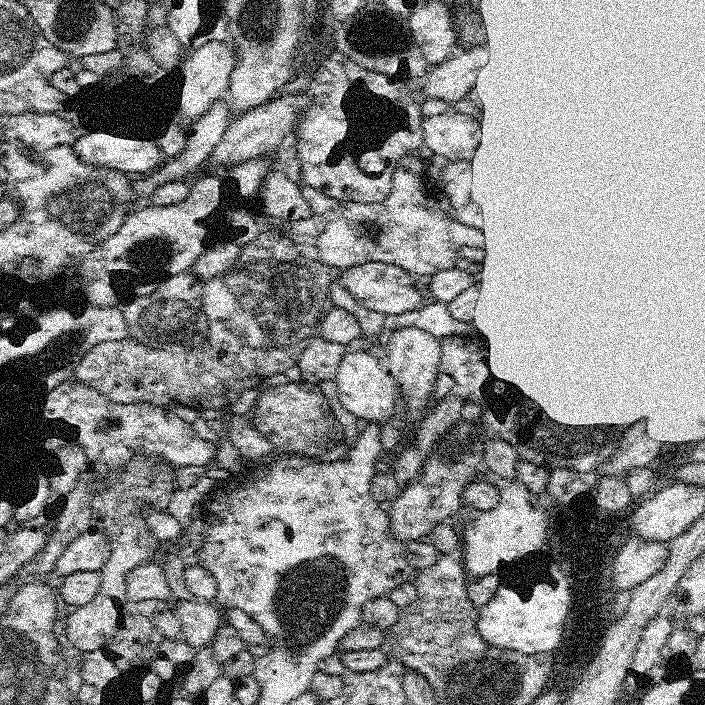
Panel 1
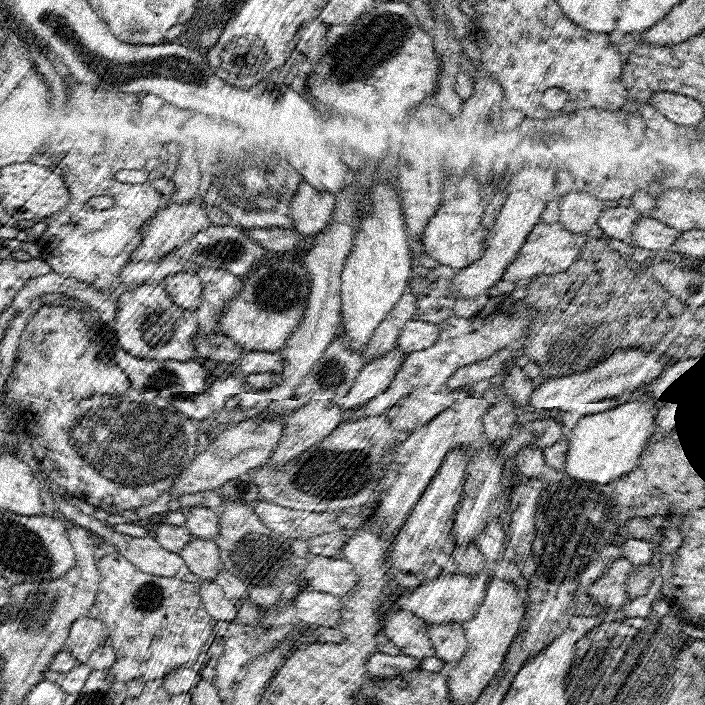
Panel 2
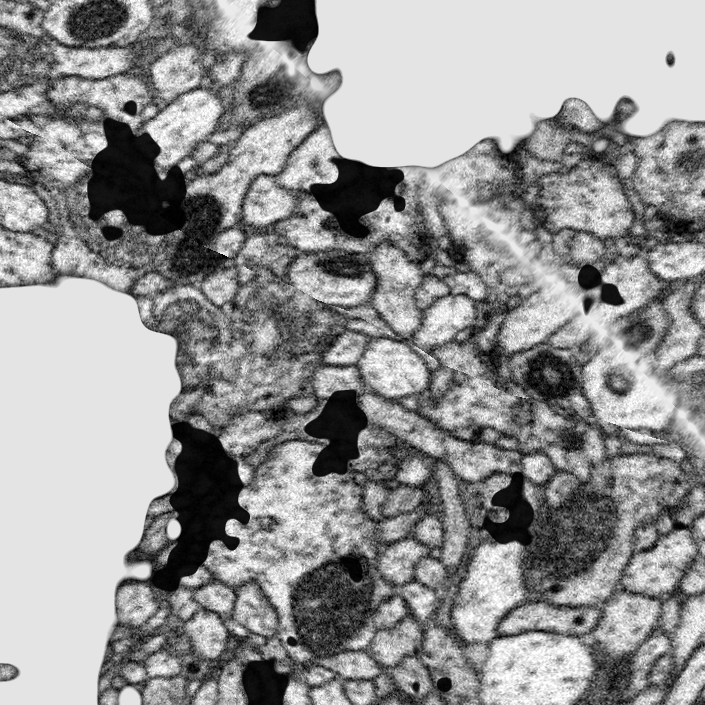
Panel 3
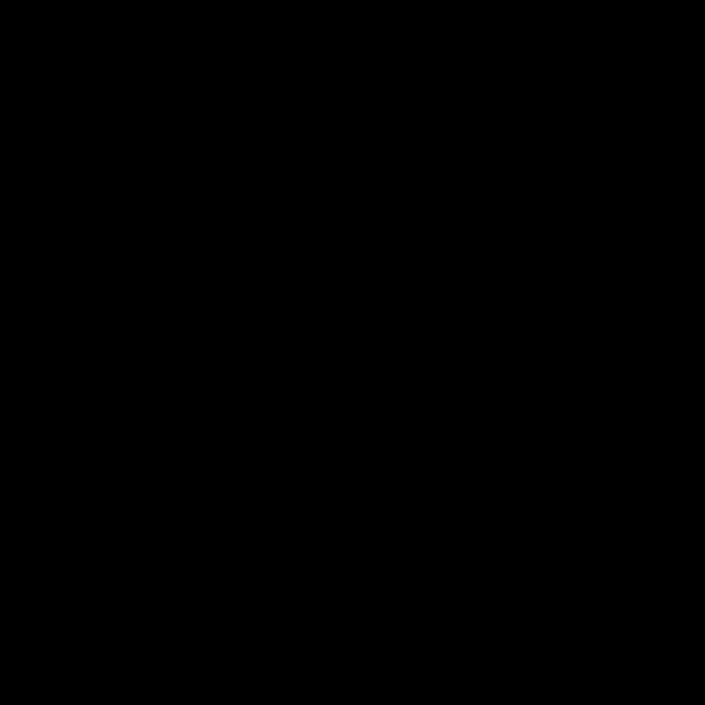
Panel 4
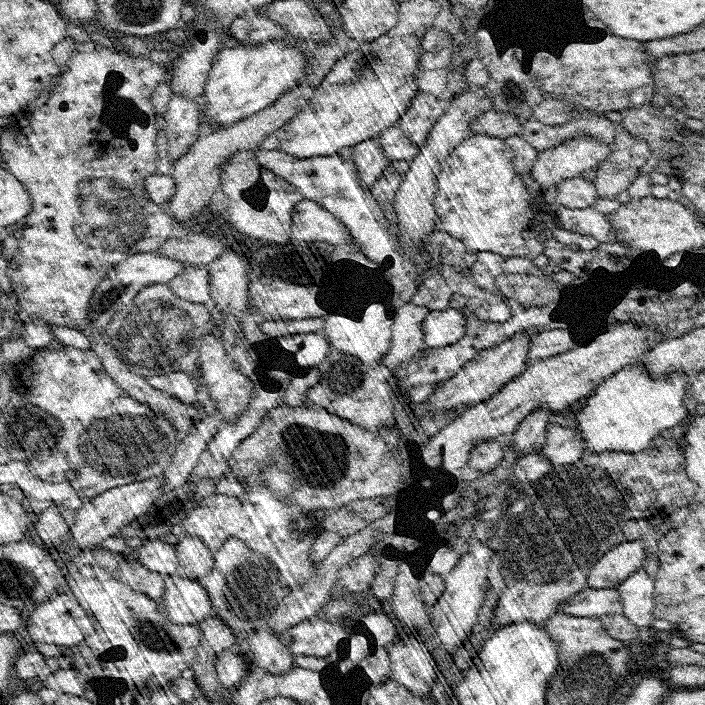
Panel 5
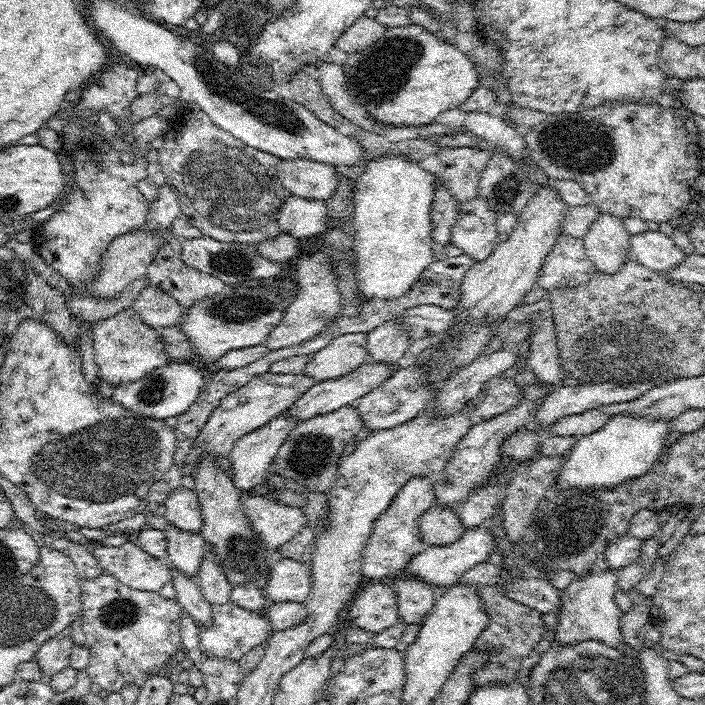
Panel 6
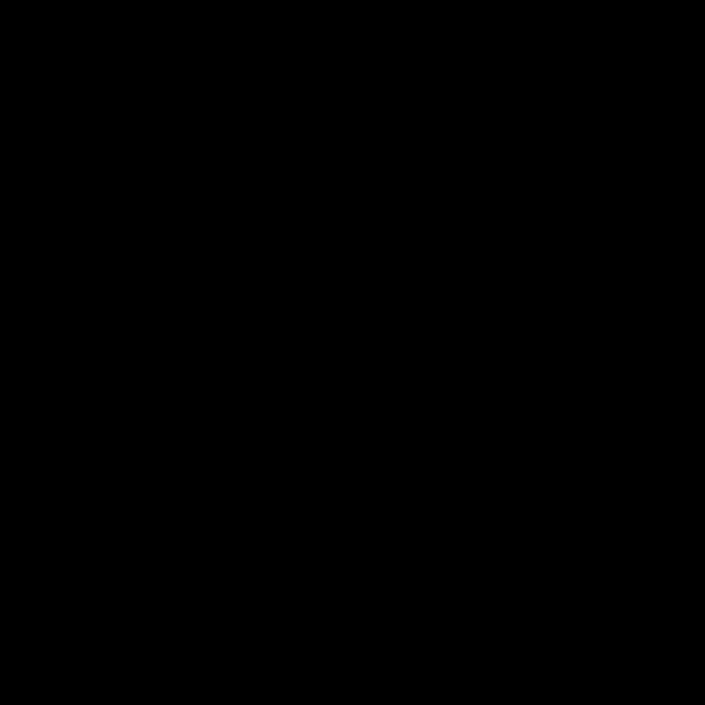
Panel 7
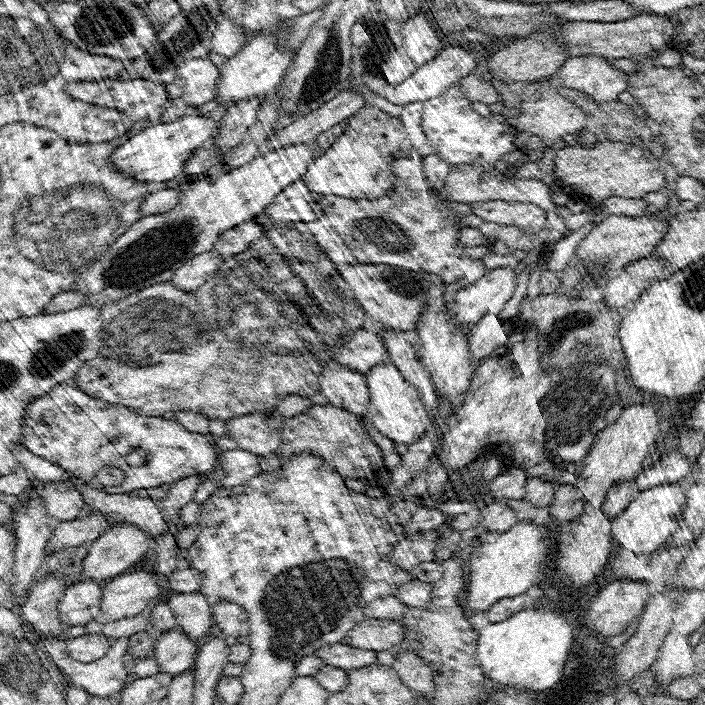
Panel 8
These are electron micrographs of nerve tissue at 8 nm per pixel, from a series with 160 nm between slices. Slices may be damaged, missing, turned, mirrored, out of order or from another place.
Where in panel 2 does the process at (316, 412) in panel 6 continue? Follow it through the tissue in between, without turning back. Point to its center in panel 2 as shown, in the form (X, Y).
(375, 378)

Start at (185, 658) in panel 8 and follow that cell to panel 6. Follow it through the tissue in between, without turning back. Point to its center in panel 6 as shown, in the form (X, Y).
(187, 551)

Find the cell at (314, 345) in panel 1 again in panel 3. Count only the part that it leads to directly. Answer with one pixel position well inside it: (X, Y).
(341, 383)

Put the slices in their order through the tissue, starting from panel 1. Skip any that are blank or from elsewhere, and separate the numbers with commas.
1, 8, 3, 5, 2, 6

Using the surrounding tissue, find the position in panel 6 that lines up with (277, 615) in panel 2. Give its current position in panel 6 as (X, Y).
(261, 635)

